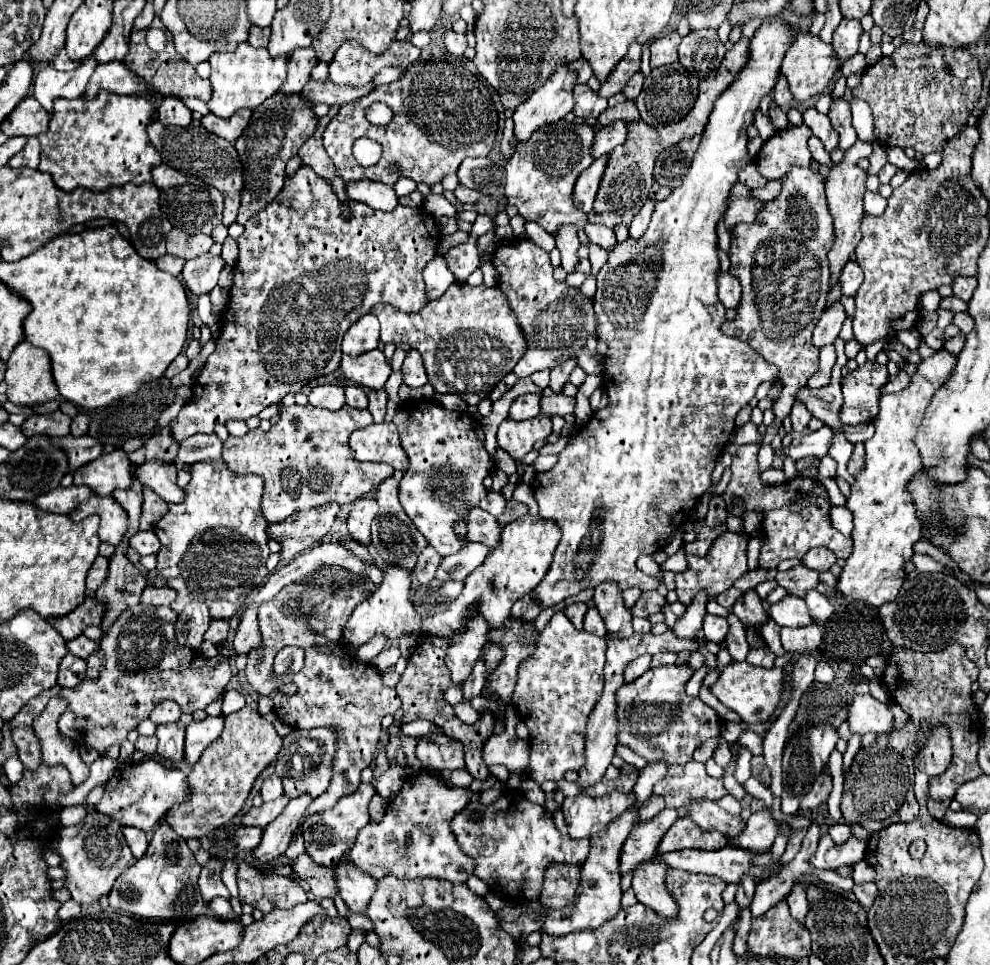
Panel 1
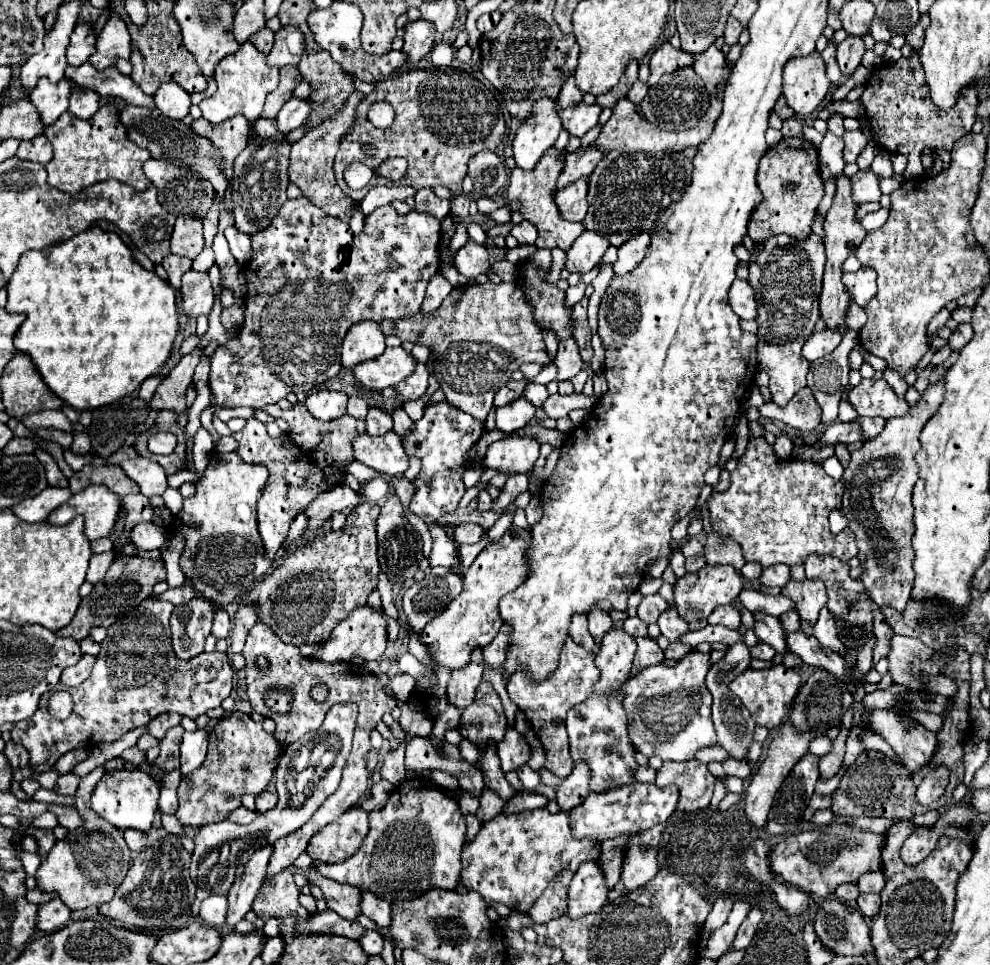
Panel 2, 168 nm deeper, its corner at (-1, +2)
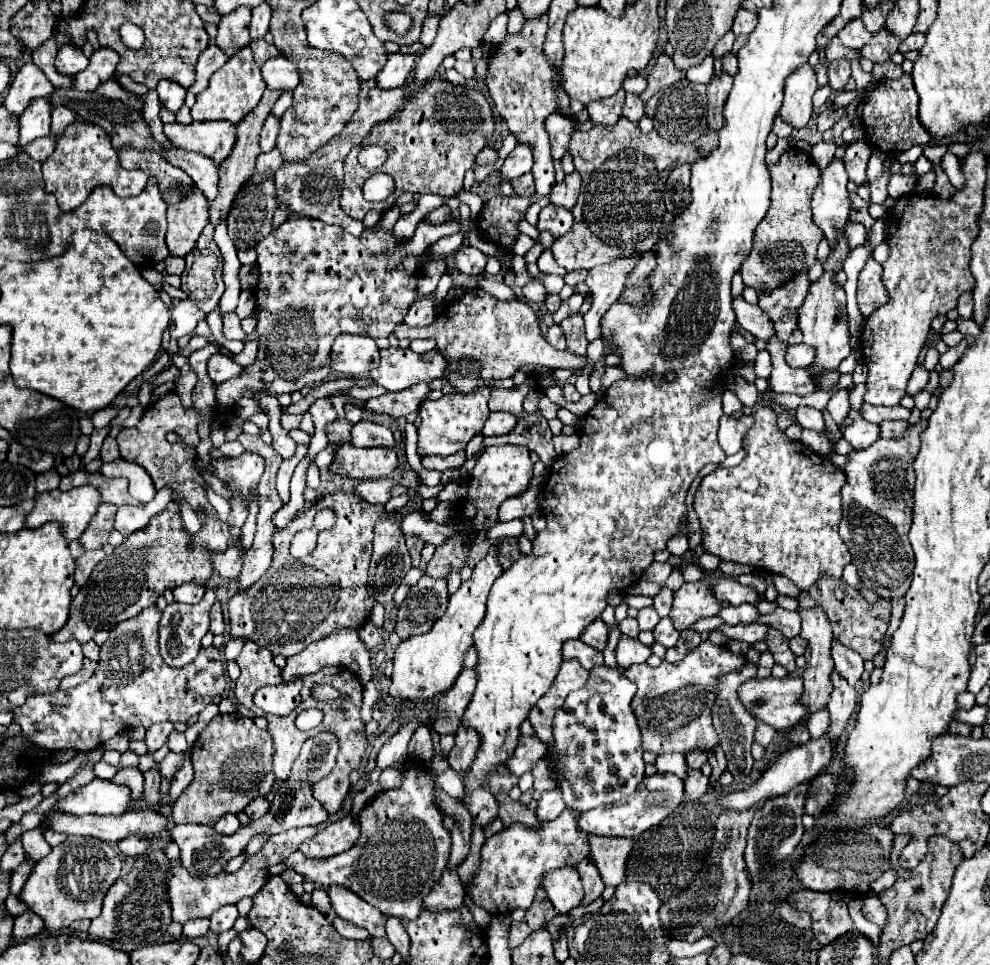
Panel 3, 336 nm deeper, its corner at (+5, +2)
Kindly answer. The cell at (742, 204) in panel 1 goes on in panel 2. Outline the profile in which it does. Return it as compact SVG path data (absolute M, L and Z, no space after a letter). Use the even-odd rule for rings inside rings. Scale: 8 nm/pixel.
M784 137L760 159L758 187L764 195L764 205L760 205L756 213L752 213L752 221L748 225L750 239L756 245L762 245L768 241L768 237L784 233L792 239L806 241L812 233L816 207L824 195L824 183L820 181L816 149L810 149L804 137ZM786 185L794 185L794 191L788 193Z

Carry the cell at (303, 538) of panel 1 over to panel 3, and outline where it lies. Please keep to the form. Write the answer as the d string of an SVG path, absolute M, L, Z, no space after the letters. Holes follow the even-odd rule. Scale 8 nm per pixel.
M386 477L384 479L370 479L370 481L360 481L354 491L362 499L366 499L366 501L370 501L374 505L378 505L378 503L384 505L390 499L390 487L392 485L394 483L390 479L386 479Z

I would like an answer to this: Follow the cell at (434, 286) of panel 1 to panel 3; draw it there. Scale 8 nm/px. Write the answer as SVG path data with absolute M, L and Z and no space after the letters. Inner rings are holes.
M434 293L422 295L422 297L418 297L418 299L412 303L412 307L410 307L404 323L410 325L410 327L430 325L430 323L436 319L436 307L438 307L438 305L436 305L436 299L434 299Z

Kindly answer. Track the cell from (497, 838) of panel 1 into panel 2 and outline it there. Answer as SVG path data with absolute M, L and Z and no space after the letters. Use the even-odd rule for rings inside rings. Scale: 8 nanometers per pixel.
M546 809L522 811L516 815L498 815L484 823L476 839L462 851L462 885L480 893L484 903L504 903L512 911L526 913L542 895L548 883L560 871L574 871L584 861L594 861L600 843L592 839L574 839L568 813L548 813Z

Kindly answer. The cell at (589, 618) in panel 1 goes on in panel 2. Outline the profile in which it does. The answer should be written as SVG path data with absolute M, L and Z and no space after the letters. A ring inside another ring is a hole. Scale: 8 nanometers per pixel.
M596 607L596 609L592 609L592 611L588 613L588 629L590 629L590 635L594 637L596 645L602 643L602 637L610 631L610 627L612 627L612 619L610 619L610 615L604 613L602 609Z

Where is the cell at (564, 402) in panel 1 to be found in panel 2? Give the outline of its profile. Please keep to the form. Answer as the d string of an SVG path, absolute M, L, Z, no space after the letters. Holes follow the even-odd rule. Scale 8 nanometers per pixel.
M556 393L546 399L542 409L550 419L560 419L560 417L566 417L572 409L591 410L596 405L596 401L598 401L598 397L594 397L594 395L586 397L584 393L580 393L580 395L572 393L572 395L562 396Z

